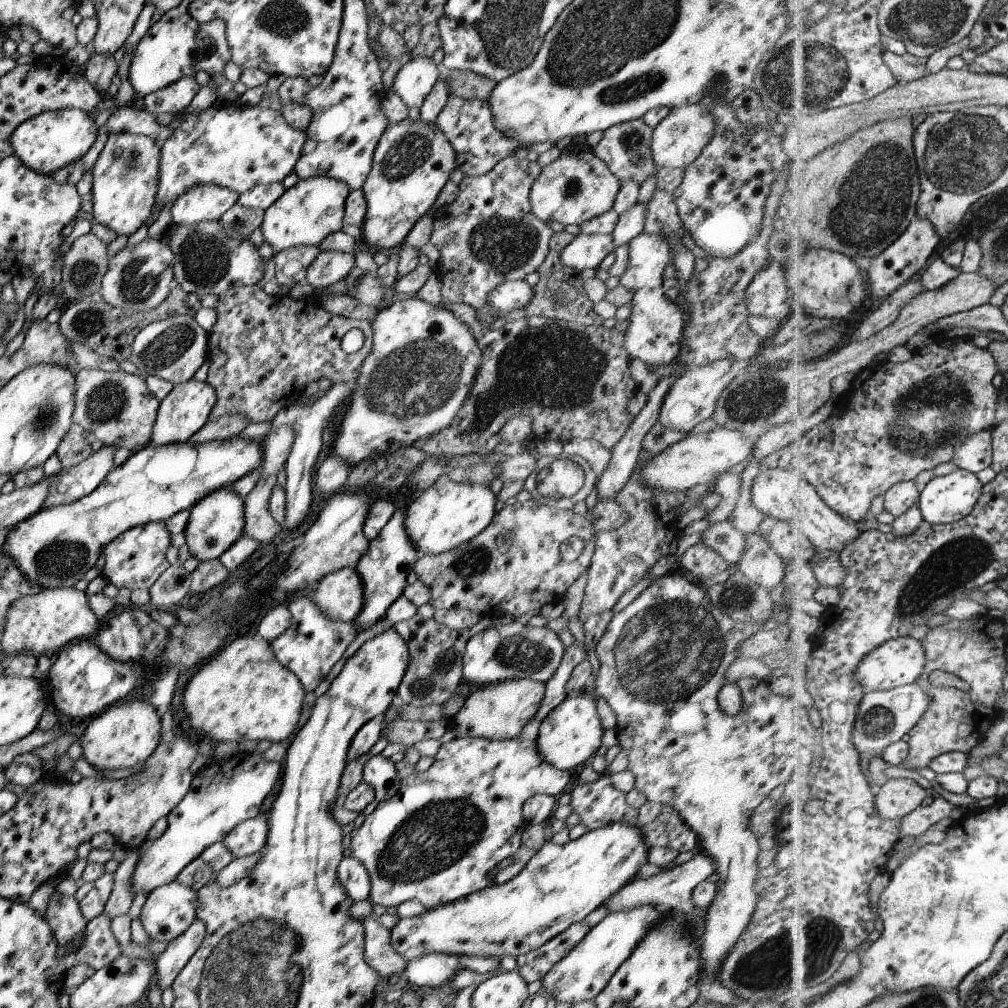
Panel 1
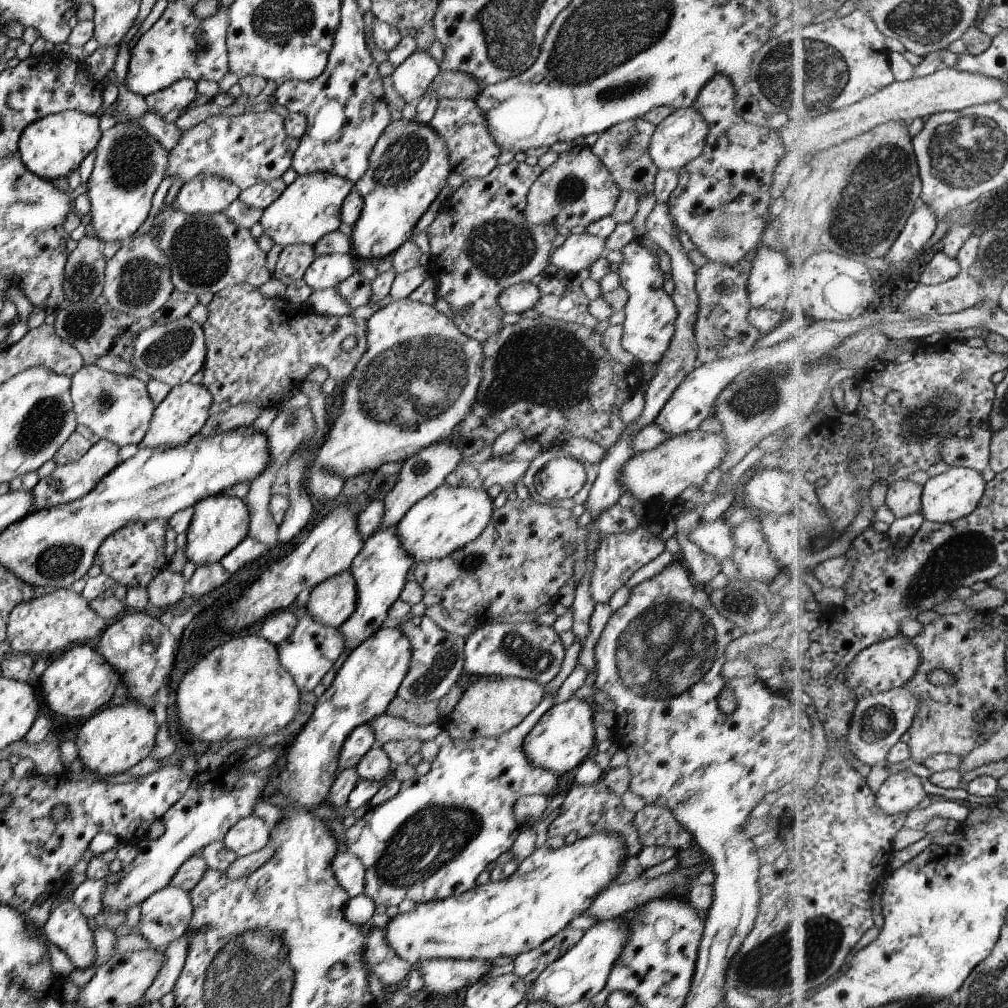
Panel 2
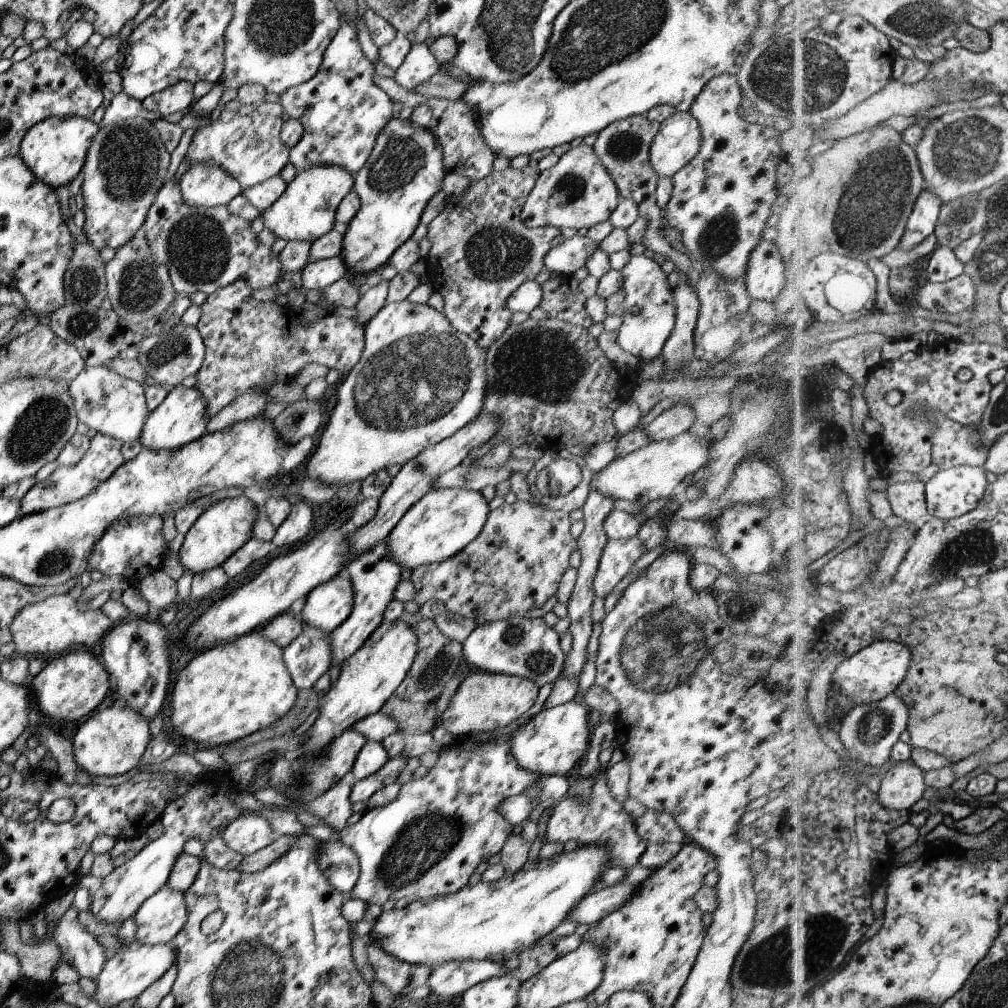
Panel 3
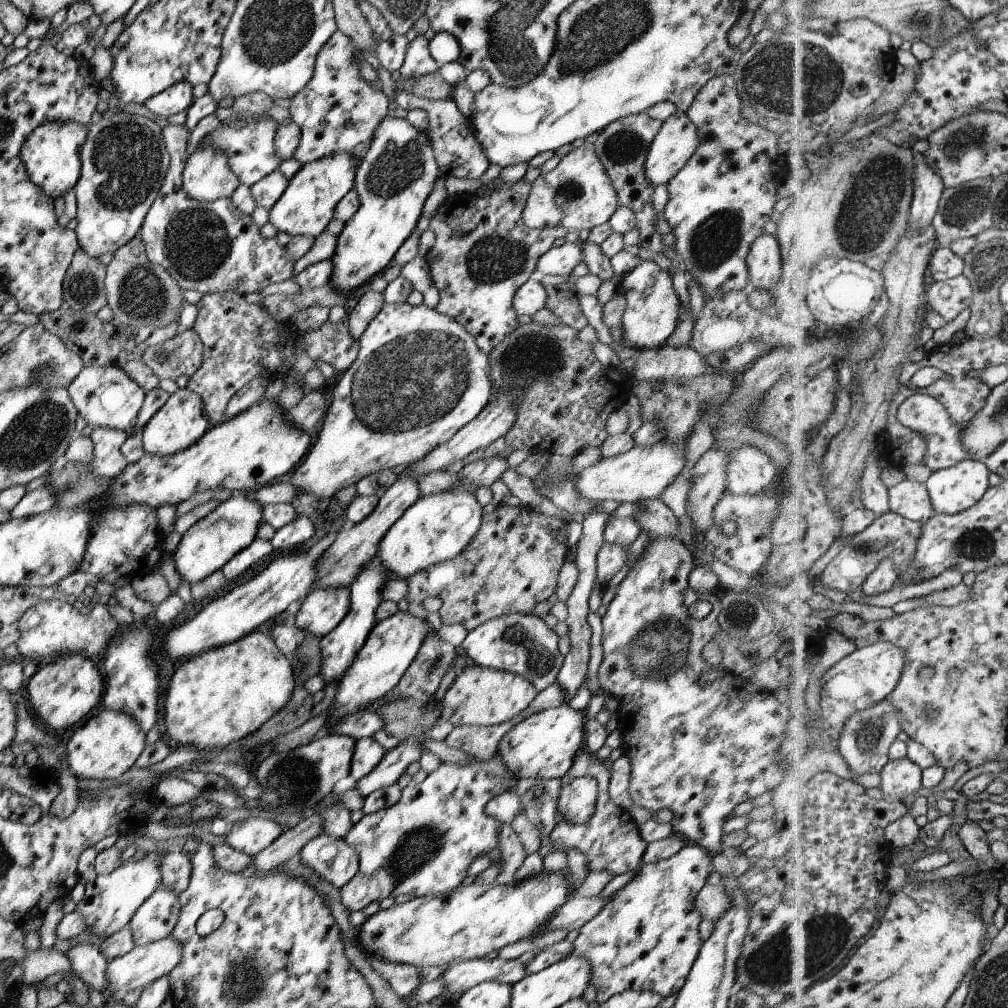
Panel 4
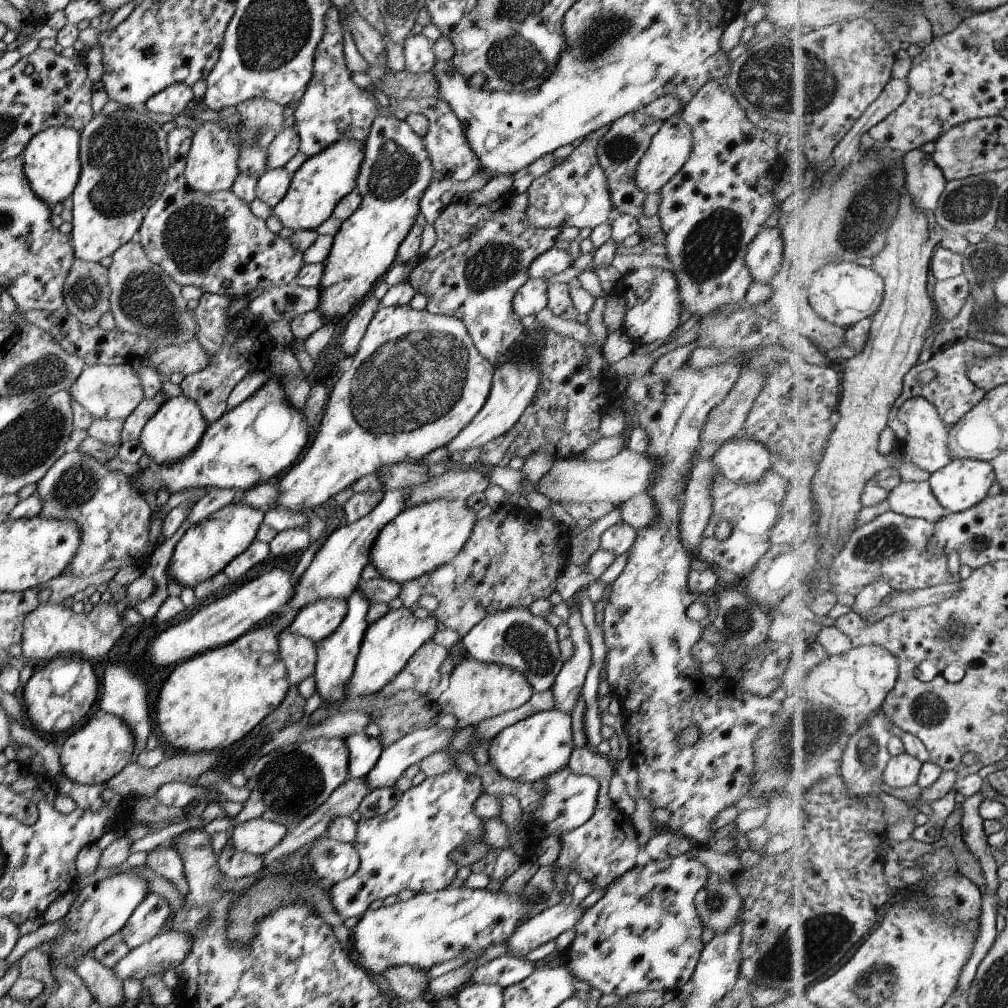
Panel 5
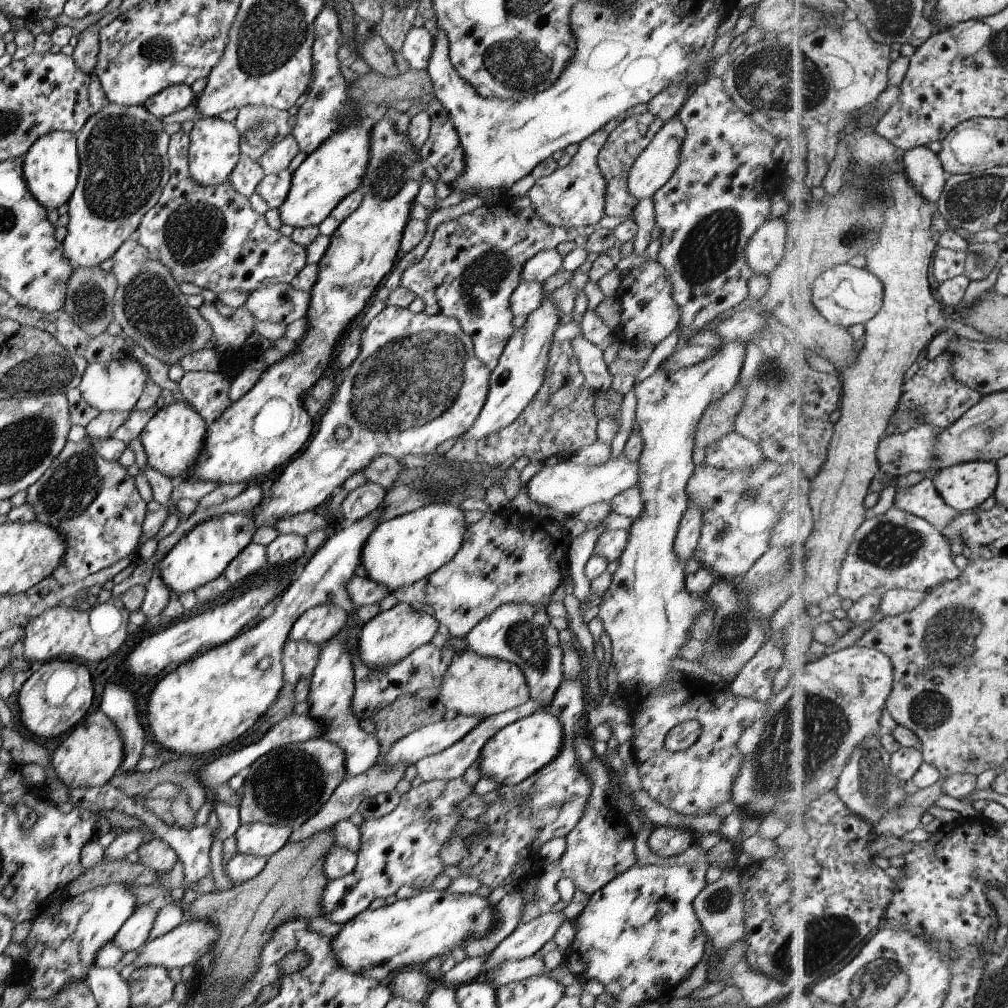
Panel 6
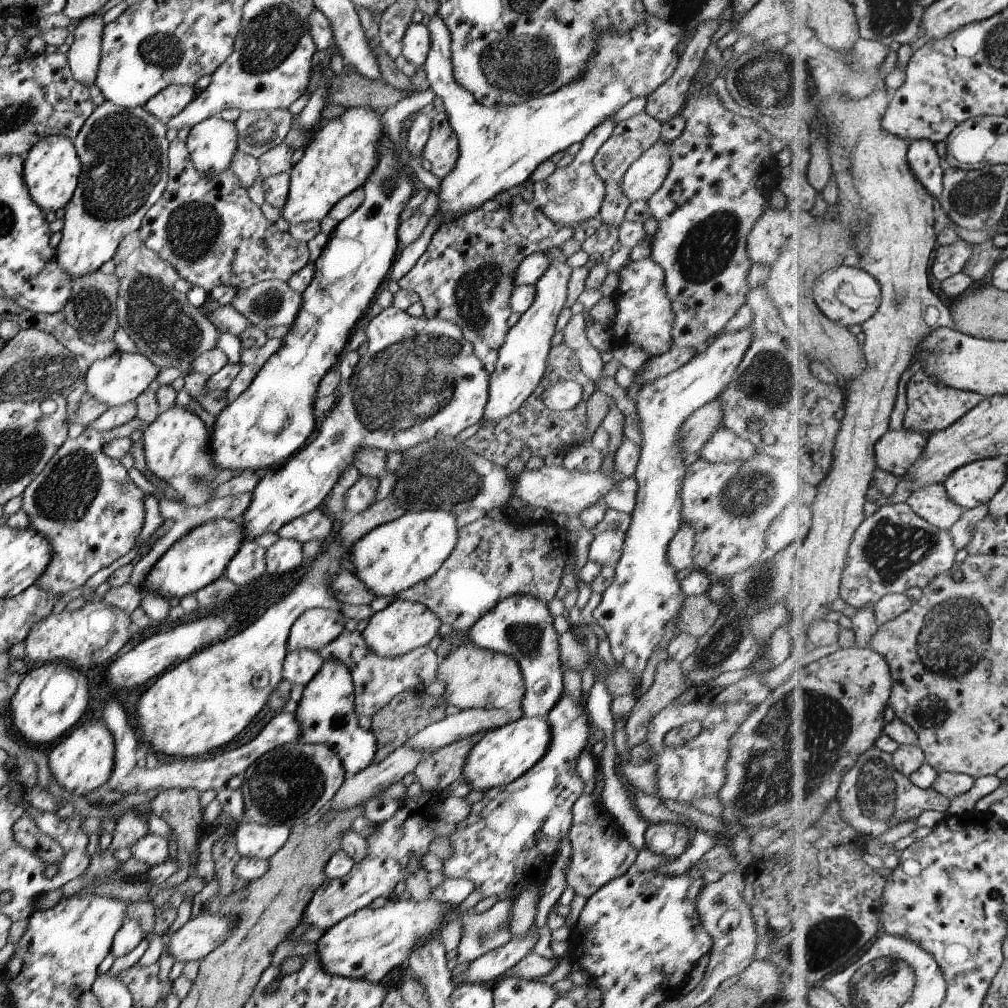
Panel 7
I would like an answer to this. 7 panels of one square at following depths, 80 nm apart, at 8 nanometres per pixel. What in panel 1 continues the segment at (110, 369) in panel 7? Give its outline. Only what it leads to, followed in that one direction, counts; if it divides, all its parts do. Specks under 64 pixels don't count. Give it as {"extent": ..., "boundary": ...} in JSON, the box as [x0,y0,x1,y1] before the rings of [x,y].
{"extent":[71,369,159,450],"boundary":[[[79,369],[74,374],[74,409],[71,415],[76,429],[87,430],[100,440],[103,445],[116,448],[125,447],[128,450],[137,450],[148,444],[153,421],[159,401],[147,390],[146,382],[140,376],[125,373],[121,369],[115,372],[105,372],[101,369]]]}

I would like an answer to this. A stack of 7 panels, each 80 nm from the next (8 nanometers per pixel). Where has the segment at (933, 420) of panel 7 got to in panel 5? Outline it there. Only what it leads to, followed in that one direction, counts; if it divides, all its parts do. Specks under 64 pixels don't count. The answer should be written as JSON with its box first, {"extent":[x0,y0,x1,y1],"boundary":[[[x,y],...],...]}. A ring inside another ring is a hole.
{"extent":[889,338,1002,440],"boundary":[[[965,338],[958,340],[951,346],[945,346],[937,354],[931,356],[931,358],[925,363],[919,363],[915,366],[904,379],[904,393],[901,394],[900,398],[897,398],[896,406],[893,406],[892,414],[890,415],[889,427],[896,434],[896,440],[907,440],[907,426],[901,422],[898,418],[899,410],[901,406],[905,404],[907,400],[911,398],[927,398],[929,402],[933,402],[939,412],[941,412],[941,418],[947,422],[947,425],[952,427],[963,418],[967,417],[971,410],[974,410],[984,401],[987,392],[981,390],[979,386],[975,386],[973,382],[967,376],[967,368],[969,368],[969,362],[973,362],[975,358],[991,358],[993,354],[999,354],[1002,348],[998,346],[985,343],[979,340],[972,340]],[[925,370],[933,370],[936,375],[935,377],[923,384],[919,382],[919,374],[925,372]]]}

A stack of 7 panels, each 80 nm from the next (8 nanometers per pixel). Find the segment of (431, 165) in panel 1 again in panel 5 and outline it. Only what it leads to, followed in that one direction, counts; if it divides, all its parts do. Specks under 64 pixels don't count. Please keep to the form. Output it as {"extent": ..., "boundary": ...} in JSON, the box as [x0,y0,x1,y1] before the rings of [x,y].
{"extent":[316,115,433,323],"boundary":[[[391,115],[377,116],[369,126],[369,134],[363,148],[363,159],[357,172],[354,189],[360,197],[359,207],[342,221],[341,227],[332,237],[331,250],[323,260],[323,274],[316,287],[319,290],[316,309],[321,312],[324,323],[329,320],[336,322],[342,316],[352,312],[352,309],[372,292],[373,286],[382,280],[391,268],[403,238],[415,224],[417,214],[420,212],[419,200],[432,180],[433,168],[423,146],[423,140],[404,120],[397,120]]]}

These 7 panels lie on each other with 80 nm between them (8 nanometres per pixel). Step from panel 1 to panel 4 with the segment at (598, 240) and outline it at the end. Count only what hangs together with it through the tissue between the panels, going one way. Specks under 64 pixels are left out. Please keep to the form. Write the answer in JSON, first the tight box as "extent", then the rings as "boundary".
{"extent":[534,242,583,275],"boundary":[[[564,242],[559,247],[549,247],[536,262],[534,270],[541,274],[569,275],[575,265],[583,260],[581,245],[583,242],[573,244]]]}

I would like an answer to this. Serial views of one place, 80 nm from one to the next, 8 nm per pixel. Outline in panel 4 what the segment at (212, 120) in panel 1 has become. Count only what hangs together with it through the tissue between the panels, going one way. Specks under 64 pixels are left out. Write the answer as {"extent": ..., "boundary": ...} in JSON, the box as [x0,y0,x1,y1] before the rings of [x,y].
{"extent":[199,118,280,186],"boundary":[[[271,118],[251,119],[247,123],[247,126],[237,122],[224,123],[225,128],[215,129],[204,136],[199,145],[221,149],[226,154],[230,169],[236,174],[238,182],[251,186],[266,174],[272,173],[280,164],[273,146],[273,137],[279,124]]]}

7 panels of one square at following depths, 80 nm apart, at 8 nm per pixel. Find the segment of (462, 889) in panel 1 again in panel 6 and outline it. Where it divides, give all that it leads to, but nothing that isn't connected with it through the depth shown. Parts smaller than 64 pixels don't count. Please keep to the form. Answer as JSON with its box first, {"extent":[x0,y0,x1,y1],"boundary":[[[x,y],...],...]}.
{"extent":[319,777,473,924],"boundary":[[[461,777],[454,780],[421,782],[416,788],[411,788],[400,795],[397,807],[389,814],[361,822],[358,828],[360,840],[356,853],[356,866],[346,876],[327,880],[319,902],[321,917],[333,924],[344,924],[363,910],[367,910],[369,904],[376,898],[385,899],[387,896],[395,895],[403,885],[411,887],[414,891],[428,891],[433,879],[443,870],[439,857],[440,848],[444,842],[449,842],[453,838],[453,830],[462,818],[457,806],[471,796],[471,793],[473,787],[467,785]]]}

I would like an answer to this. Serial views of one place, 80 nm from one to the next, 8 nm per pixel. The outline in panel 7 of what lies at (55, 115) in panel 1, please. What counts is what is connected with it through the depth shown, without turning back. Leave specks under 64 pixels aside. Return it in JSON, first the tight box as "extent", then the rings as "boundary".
{"extent":[22,134,81,212],"boundary":[[[63,134],[45,136],[23,156],[22,176],[29,197],[43,212],[57,212],[64,208],[71,200],[77,178],[81,172],[81,164],[77,159],[74,142],[65,138]]]}

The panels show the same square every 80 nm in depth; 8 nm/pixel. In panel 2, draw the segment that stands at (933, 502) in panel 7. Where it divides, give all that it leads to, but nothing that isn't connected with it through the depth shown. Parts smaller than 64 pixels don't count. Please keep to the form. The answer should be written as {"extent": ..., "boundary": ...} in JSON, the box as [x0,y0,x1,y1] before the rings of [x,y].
{"extent":[885,479,924,519],"boundary":[[[901,479],[887,487],[885,500],[897,519],[922,513],[924,485]]]}

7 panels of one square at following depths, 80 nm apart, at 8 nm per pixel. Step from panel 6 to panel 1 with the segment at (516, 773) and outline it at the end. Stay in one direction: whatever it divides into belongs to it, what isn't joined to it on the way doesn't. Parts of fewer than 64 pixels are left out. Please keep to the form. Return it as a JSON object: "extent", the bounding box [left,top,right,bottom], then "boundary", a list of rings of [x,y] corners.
{"extent":[534,692,602,771],"boundary":[[[582,692],[575,698],[566,696],[539,723],[534,740],[538,758],[560,771],[573,770],[575,766],[583,764],[585,760],[595,755],[600,746],[602,731],[595,711],[595,700],[591,699],[589,694]]]}

